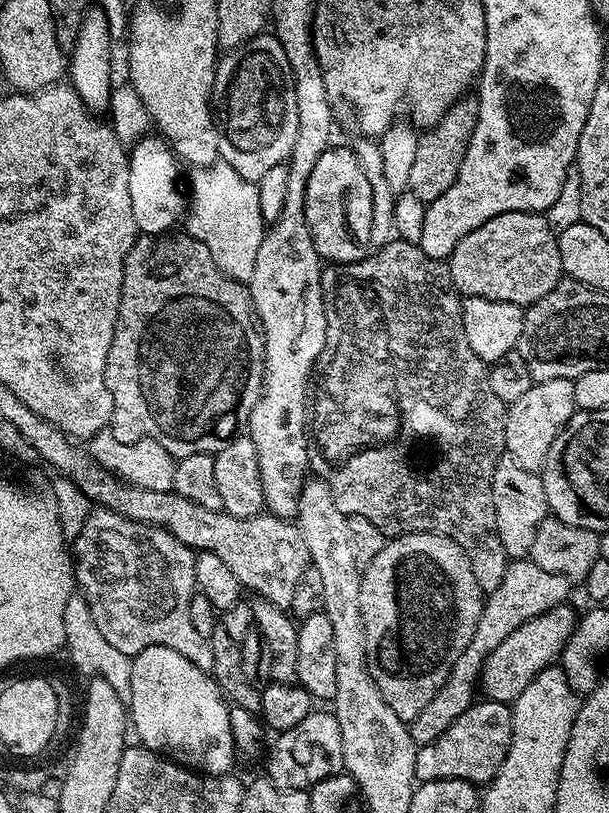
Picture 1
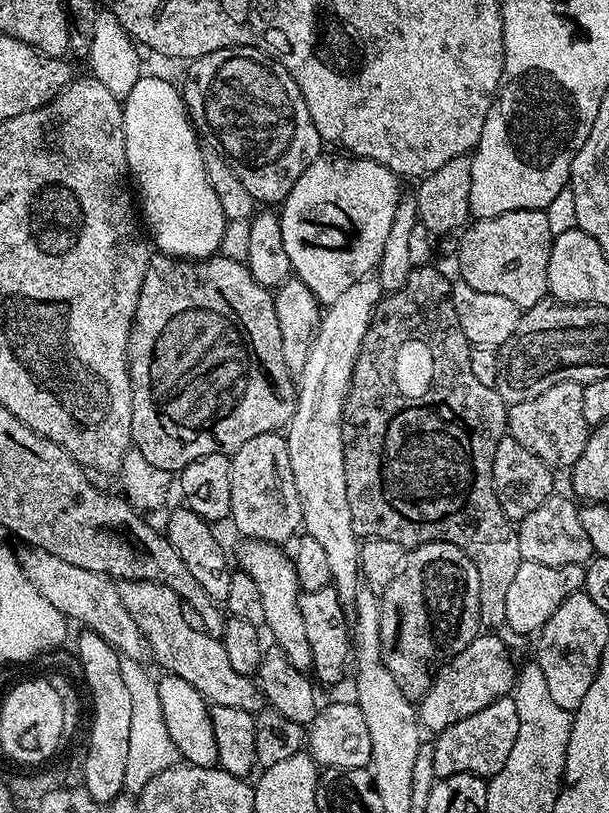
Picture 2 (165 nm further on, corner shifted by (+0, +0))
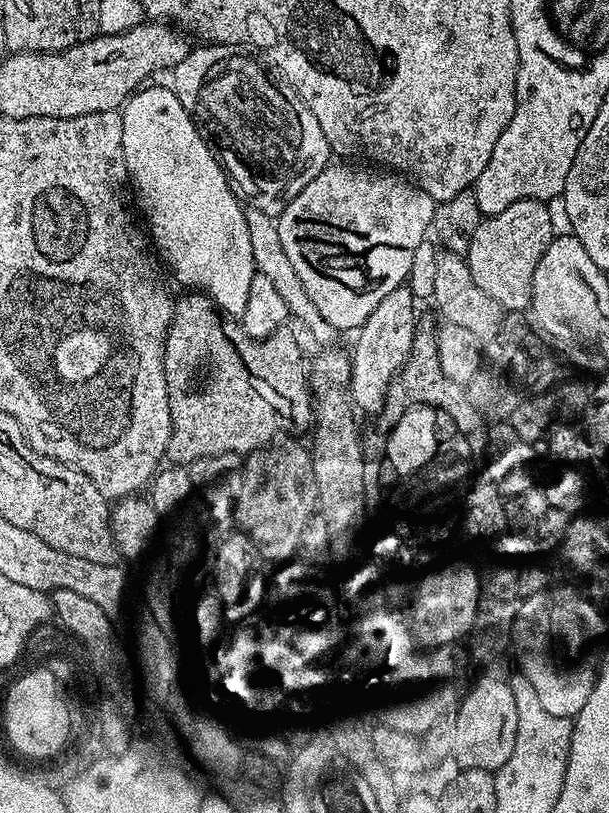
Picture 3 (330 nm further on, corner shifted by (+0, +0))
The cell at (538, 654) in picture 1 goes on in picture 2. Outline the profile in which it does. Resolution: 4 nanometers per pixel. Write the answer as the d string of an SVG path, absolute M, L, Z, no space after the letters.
M477 634L470 646L439 665L433 675L432 684L426 694L418 702L420 723L432 734L446 730L446 726L454 726L454 722L462 722L462 718L470 718L470 714L478 714L478 710L486 710L490 702L509 695L516 684L517 665L512 665L512 656L508 648L496 634Z

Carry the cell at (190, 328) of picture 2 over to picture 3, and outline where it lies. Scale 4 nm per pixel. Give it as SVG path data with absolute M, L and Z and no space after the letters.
M188 290L183 294L185 296L181 300L179 297L172 305L172 321L164 339L166 394L170 398L172 419L167 459L173 465L187 466L210 454L247 454L281 434L294 434L294 410L290 402L250 368L240 352L240 346L228 336L226 326L229 321L216 307L216 303L199 290Z

